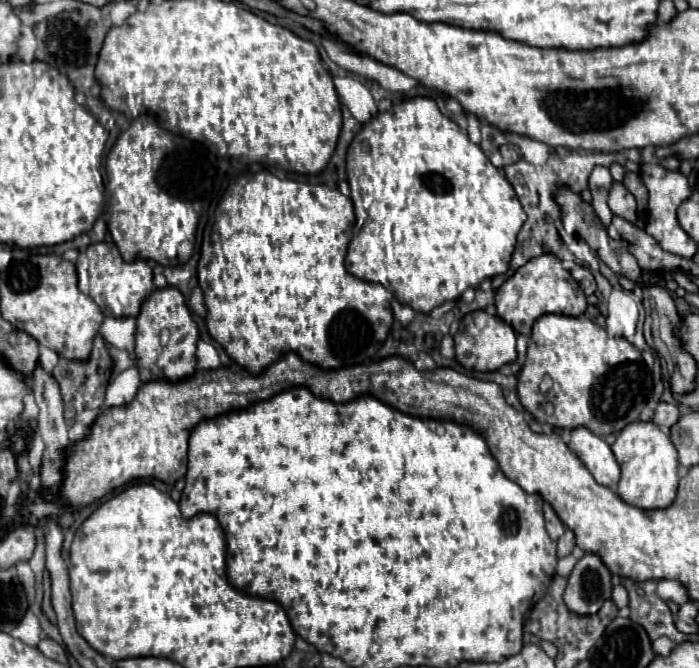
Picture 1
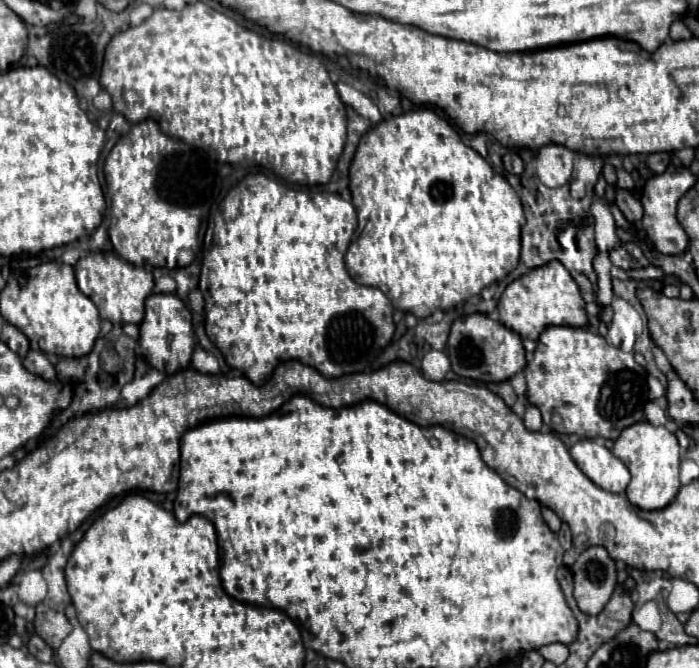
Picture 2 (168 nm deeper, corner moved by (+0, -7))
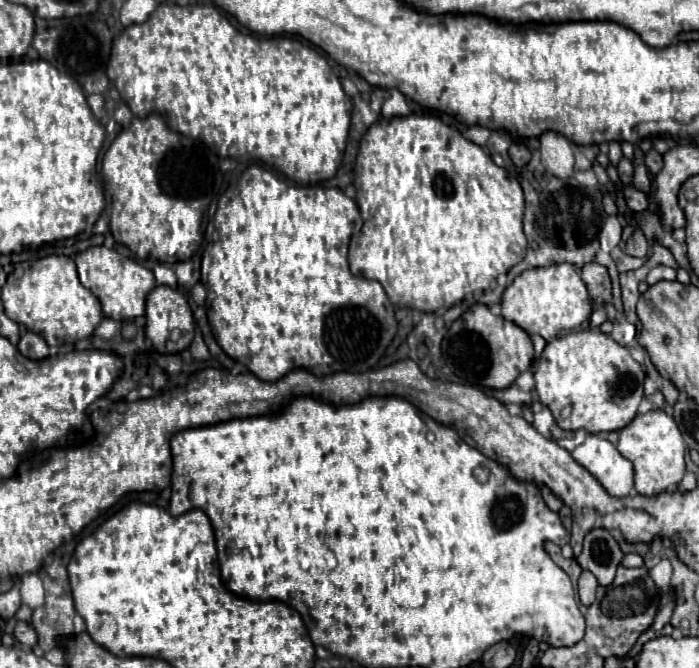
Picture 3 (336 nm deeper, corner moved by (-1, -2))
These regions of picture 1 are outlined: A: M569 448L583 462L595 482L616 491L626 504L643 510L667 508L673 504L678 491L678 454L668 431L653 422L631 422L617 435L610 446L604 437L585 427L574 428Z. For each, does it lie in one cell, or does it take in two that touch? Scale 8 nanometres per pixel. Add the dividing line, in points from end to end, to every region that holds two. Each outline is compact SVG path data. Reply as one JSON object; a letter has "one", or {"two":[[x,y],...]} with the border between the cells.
{"A":{"two":[[610,446],[610,450],[619,467],[619,479],[615,489]]}}

